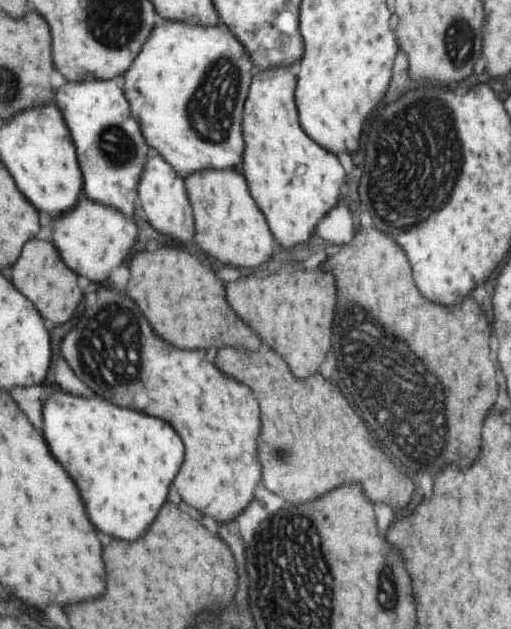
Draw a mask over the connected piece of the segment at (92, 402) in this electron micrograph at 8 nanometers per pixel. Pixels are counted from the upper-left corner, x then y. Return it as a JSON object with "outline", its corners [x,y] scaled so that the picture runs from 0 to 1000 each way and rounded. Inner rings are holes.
{"outline":[[[115,623],[92,639],[88,668],[104,722],[119,728],[135,754],[151,760],[151,769],[166,769],[159,773],[159,785],[166,785],[166,801],[174,804],[182,830],[190,830],[202,846],[225,855],[252,862],[276,859],[307,830],[311,814],[323,804],[331,773],[358,738],[358,703],[346,687],[315,665],[295,665],[264,652],[233,649],[202,633],[151,633],[127,623]]]}

